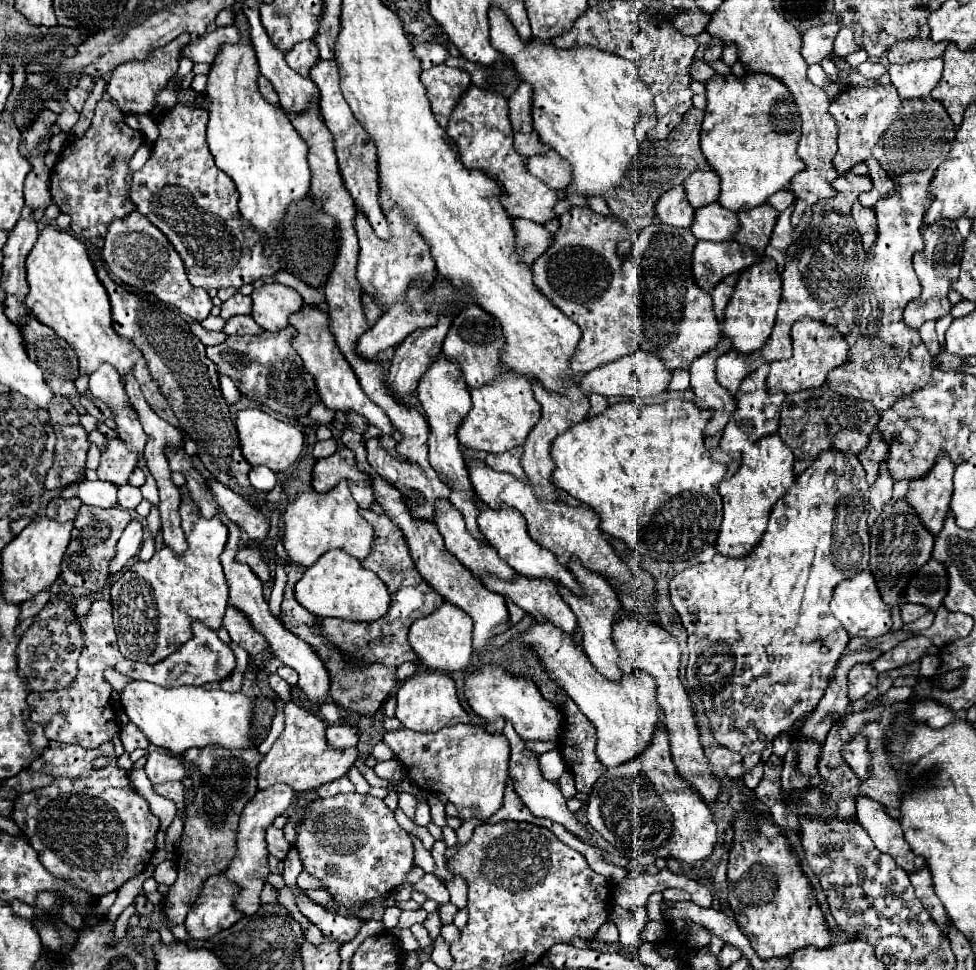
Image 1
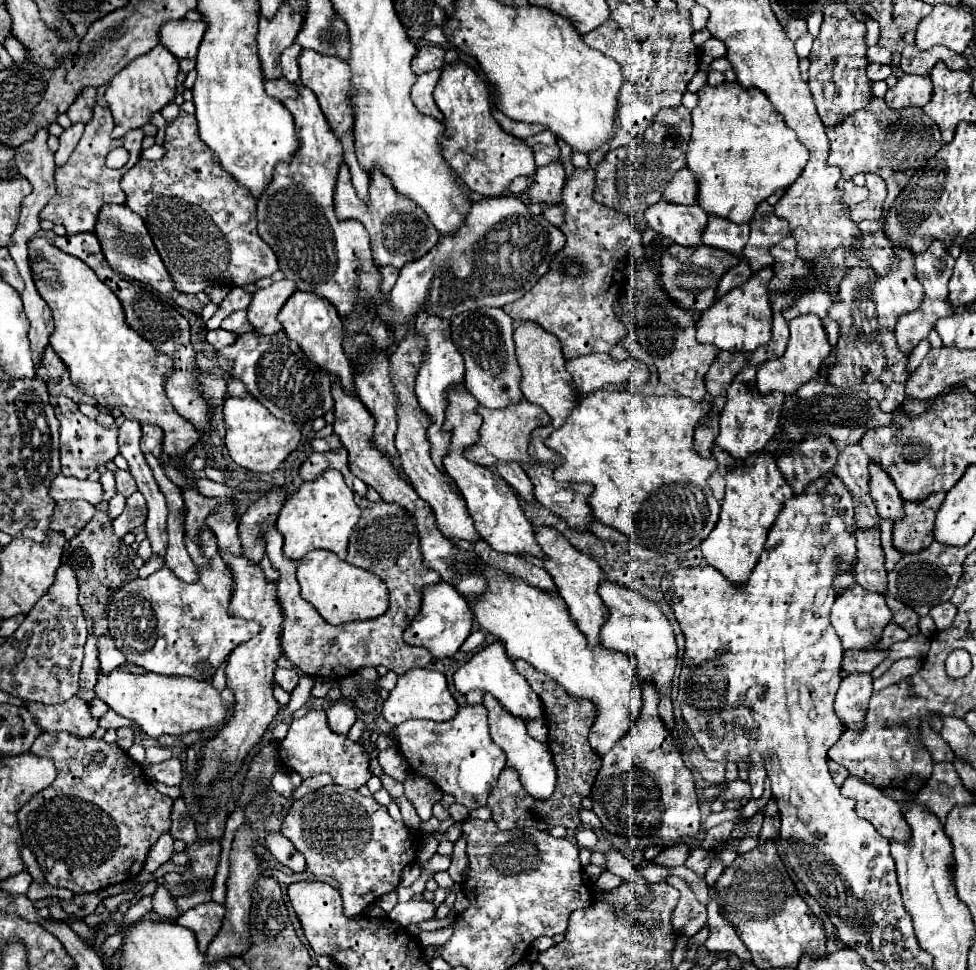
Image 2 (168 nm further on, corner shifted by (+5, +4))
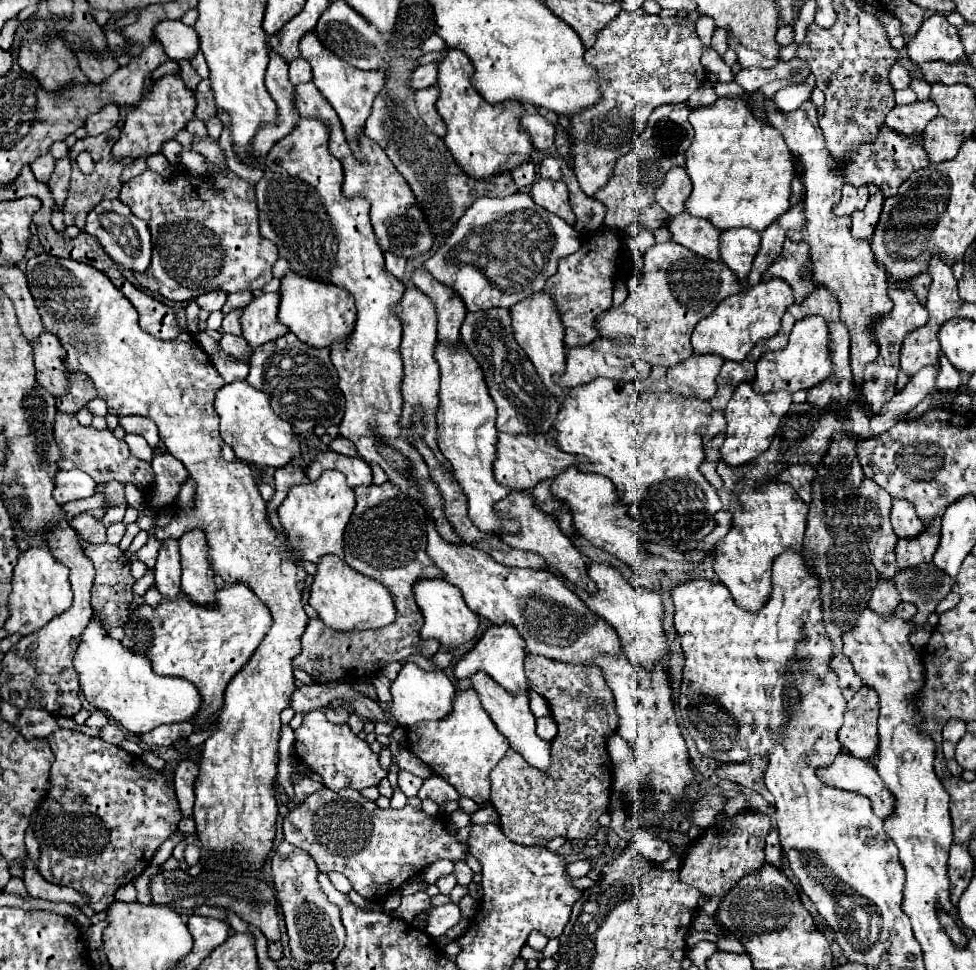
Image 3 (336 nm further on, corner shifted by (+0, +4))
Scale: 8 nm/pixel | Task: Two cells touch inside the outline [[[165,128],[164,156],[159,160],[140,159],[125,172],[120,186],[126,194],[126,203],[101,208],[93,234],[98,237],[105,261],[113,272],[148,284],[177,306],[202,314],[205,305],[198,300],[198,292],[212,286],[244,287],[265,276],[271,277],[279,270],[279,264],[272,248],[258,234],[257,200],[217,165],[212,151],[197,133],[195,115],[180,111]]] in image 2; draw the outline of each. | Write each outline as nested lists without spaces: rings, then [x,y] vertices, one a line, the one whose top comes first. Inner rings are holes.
[[[180,111],[165,128],[164,156],[159,160],[140,159],[125,172],[120,186],[126,194],[125,204],[144,220],[177,290],[197,294],[212,286],[244,287],[265,276],[271,277],[279,270],[279,264],[272,248],[258,234],[257,200],[217,165],[212,151],[197,133],[194,114]]]
[[[108,204],[101,208],[93,234],[98,237],[105,261],[108,261],[113,272],[117,272],[118,275],[131,281],[136,280],[142,284],[148,284],[177,306],[187,311],[190,310],[194,314],[202,314],[205,305],[198,300],[196,294],[187,294],[177,290],[171,274],[164,265],[163,258],[146,229],[144,220],[136,212],[130,210],[127,204]]]

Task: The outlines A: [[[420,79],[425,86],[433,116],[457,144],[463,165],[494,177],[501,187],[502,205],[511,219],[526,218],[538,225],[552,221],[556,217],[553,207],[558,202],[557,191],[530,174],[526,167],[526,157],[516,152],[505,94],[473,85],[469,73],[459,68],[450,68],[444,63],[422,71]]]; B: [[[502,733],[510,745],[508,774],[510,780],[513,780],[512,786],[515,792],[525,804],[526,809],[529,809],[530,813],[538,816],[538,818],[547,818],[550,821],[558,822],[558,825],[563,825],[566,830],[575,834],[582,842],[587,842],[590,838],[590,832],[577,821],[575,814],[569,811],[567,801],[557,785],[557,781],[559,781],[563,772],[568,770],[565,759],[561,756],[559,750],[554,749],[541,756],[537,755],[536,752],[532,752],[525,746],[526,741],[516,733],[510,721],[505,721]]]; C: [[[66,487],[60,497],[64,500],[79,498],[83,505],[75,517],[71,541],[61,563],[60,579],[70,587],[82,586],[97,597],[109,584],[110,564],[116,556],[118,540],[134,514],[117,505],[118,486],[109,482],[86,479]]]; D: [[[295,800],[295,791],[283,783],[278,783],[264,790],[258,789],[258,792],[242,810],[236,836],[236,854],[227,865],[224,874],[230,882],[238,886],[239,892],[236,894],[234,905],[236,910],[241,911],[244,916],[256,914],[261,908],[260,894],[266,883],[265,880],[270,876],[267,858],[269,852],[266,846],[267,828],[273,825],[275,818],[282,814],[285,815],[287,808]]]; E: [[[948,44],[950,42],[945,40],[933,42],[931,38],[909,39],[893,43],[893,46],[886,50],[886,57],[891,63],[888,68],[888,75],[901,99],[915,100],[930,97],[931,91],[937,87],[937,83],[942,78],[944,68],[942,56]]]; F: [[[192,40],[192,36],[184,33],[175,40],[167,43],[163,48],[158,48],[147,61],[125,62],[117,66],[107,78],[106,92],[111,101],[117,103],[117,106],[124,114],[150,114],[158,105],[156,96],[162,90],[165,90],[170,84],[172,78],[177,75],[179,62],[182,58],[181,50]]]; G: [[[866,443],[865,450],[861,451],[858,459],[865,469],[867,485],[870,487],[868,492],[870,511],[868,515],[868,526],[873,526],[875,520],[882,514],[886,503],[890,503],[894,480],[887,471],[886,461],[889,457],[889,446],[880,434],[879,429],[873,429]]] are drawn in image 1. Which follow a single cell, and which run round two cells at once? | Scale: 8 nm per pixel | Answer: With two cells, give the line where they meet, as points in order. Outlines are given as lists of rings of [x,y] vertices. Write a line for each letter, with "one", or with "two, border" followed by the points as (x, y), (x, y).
A: two, border (471, 82), (456, 101), (444, 129)
B: two, border (539, 756), (538, 762), (541, 773), (556, 783)
C: two, border (83, 505), (88, 504), (101, 507), (116, 505)
D: one
E: two, border (941, 58), (932, 57), (907, 63), (891, 64)
F: one
G: two, border (885, 463), (879, 467), (878, 476), (871, 487)

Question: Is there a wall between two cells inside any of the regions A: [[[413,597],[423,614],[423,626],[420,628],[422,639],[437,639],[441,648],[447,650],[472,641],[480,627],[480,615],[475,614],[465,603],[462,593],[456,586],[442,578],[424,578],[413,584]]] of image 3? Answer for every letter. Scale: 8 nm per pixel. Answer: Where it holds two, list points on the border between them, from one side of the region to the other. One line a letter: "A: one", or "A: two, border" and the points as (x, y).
A: one

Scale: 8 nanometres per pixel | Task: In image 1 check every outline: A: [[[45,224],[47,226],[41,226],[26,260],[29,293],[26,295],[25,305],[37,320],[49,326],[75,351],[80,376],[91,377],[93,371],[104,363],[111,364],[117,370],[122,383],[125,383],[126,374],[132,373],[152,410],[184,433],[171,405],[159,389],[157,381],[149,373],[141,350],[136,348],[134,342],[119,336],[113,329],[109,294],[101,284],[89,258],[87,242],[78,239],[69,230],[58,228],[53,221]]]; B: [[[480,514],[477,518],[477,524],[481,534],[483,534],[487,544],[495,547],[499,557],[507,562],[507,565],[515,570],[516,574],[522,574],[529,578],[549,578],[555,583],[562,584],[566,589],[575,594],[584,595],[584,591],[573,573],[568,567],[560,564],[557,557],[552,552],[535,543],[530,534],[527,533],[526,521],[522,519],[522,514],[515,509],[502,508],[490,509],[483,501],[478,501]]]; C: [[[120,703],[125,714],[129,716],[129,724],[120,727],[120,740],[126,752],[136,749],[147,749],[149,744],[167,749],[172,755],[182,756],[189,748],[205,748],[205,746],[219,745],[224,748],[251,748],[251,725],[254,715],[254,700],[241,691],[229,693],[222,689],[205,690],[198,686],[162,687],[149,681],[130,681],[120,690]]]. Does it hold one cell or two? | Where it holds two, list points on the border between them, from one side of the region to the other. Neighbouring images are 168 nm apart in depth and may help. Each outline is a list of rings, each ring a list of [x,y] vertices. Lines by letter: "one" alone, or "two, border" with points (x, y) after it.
A: one
B: one
C: two, border (129, 721), (140, 730), (149, 743)

